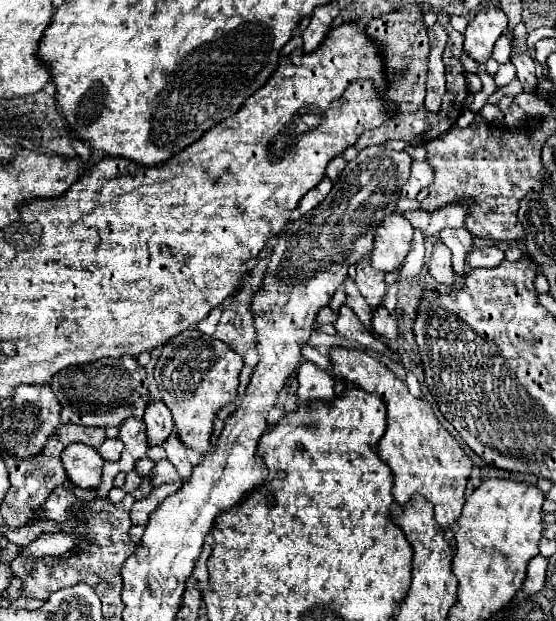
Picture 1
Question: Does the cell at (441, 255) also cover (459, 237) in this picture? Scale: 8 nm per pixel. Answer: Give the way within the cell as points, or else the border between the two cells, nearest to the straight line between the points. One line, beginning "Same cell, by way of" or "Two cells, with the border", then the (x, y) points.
Two cells, with the border (438, 241), (444, 243), (450, 249), (452, 266), (455, 273)

